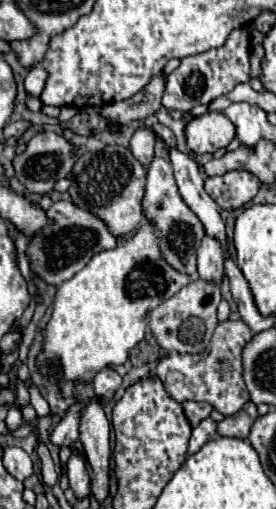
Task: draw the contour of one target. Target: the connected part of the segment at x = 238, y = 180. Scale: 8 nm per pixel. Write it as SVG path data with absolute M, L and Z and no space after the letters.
M232 170L222 176L206 178L204 190L208 196L224 210L236 210L250 202L260 188L260 182L254 174L246 170Z

